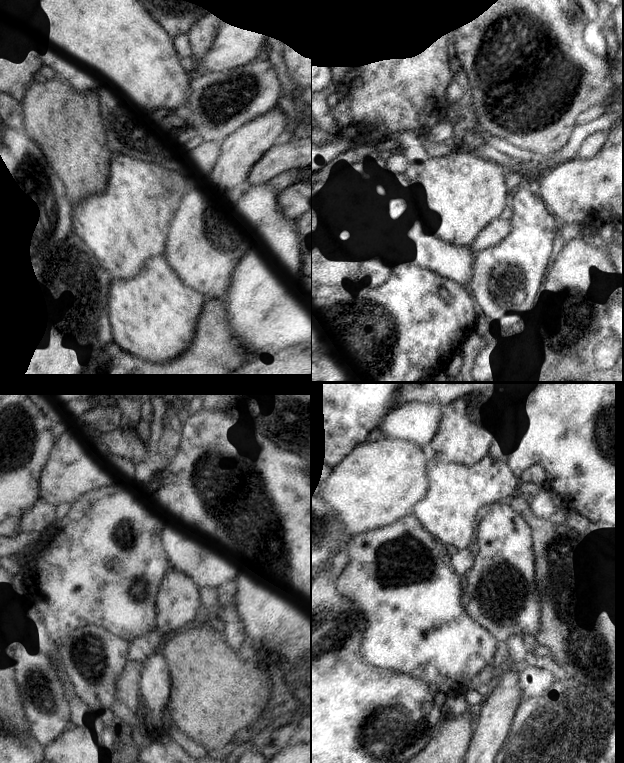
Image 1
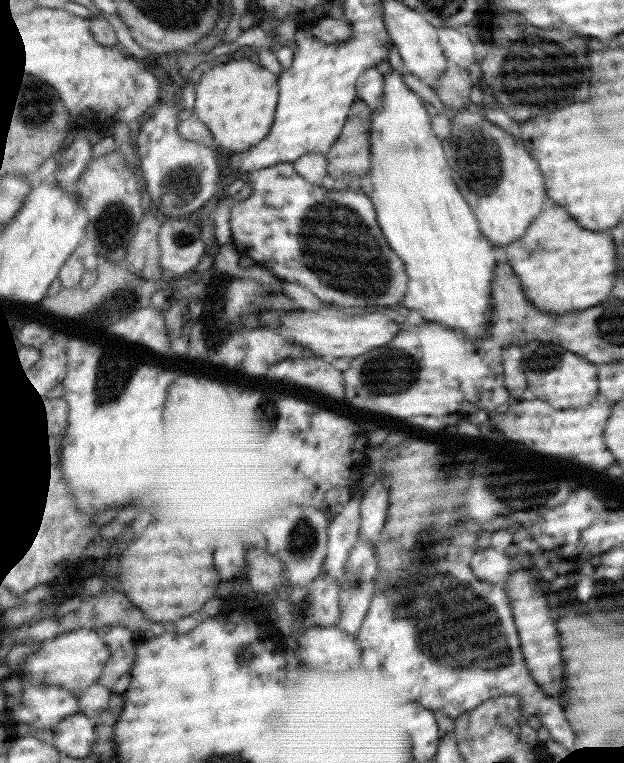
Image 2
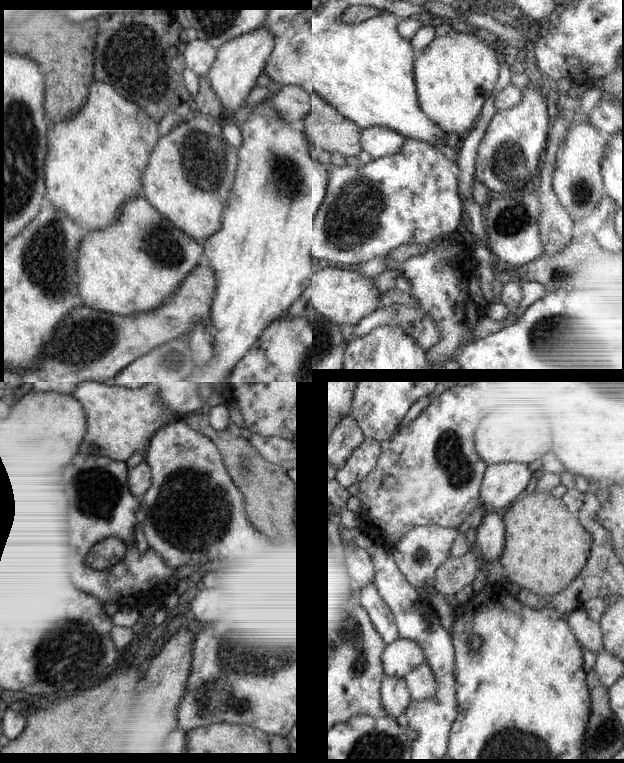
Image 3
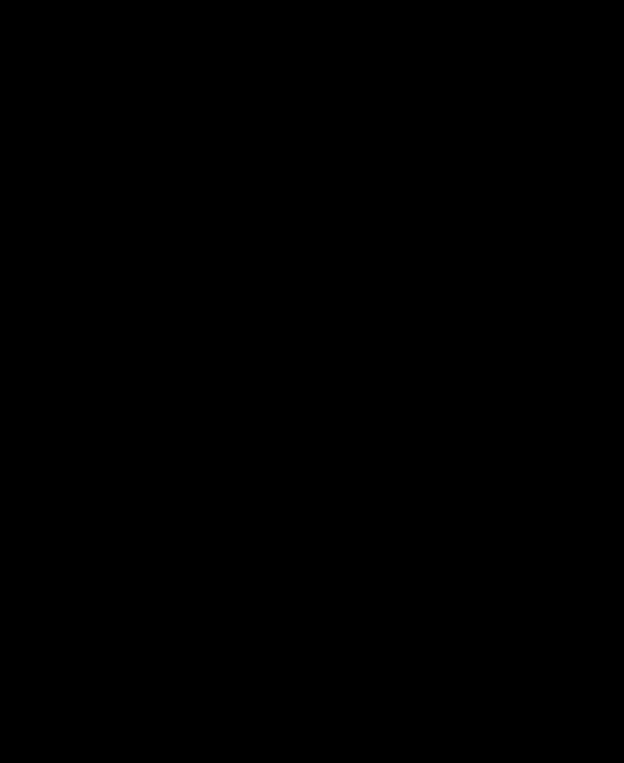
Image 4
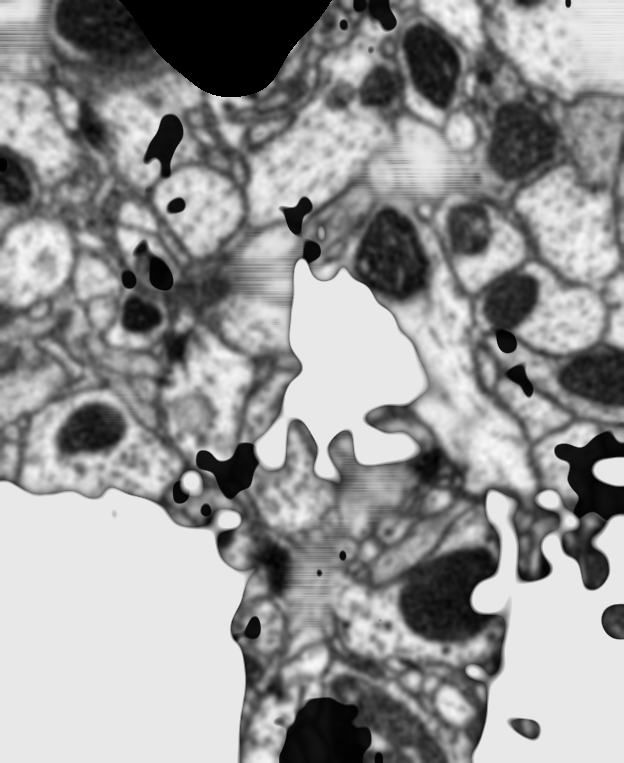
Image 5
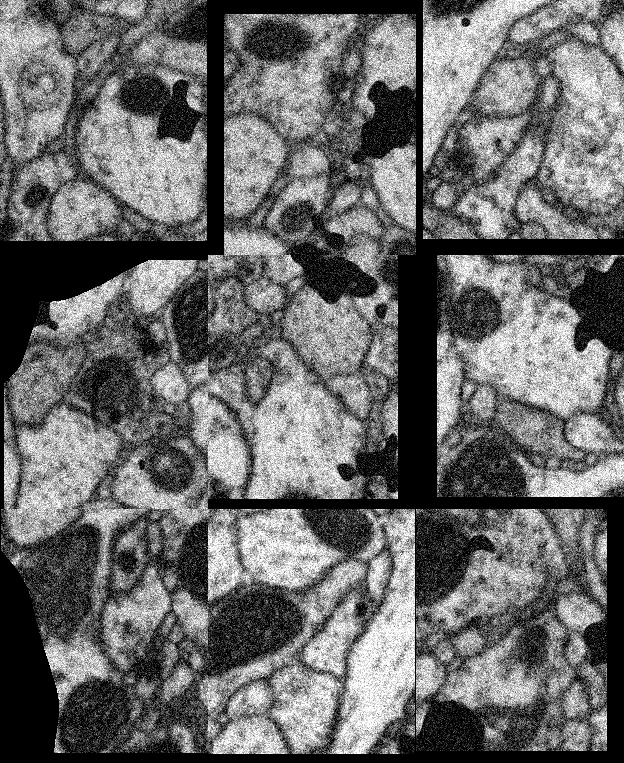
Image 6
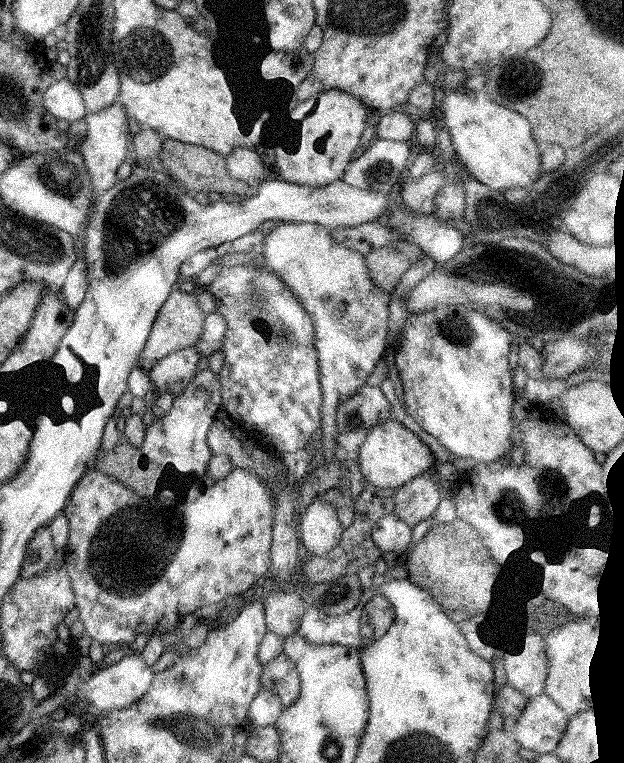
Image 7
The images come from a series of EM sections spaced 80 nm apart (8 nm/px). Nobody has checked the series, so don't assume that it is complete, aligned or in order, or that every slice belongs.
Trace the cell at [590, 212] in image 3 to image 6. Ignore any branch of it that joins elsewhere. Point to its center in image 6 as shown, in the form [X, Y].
[359, 220]

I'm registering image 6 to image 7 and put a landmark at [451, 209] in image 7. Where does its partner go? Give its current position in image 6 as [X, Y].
[366, 253]

